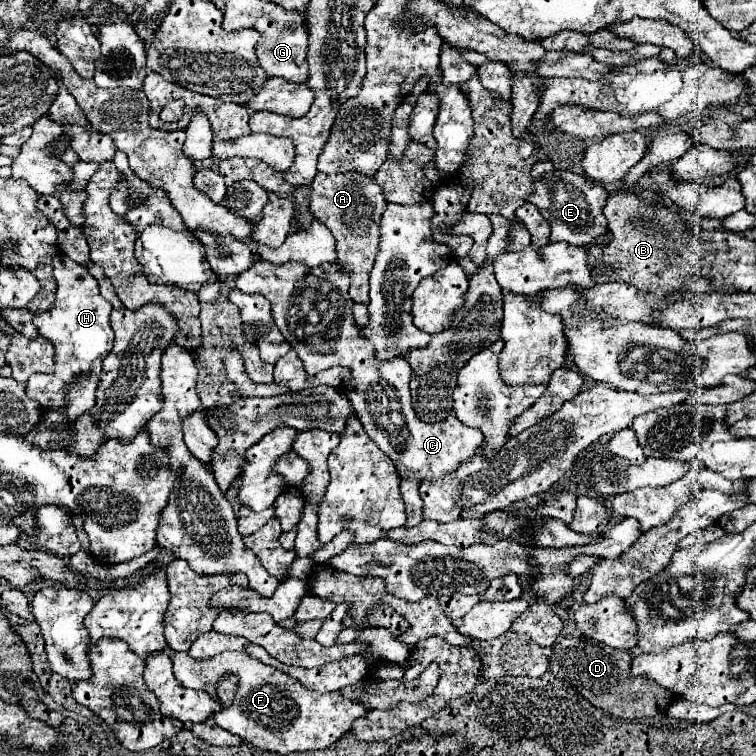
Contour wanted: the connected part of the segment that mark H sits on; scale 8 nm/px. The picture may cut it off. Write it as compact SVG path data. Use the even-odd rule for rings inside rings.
M57 253L53 257L53 275L57 281L55 305L33 319L39 333L55 343L55 369L49 375L35 373L27 381L27 395L45 411L59 411L69 421L95 407L95 391L101 377L103 355L111 351L113 329L109 327L111 303L99 293L97 279L93 279L87 267L77 265L67 255Z

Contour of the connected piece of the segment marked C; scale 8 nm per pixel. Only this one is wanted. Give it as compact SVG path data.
M257 261L251 269L235 277L235 285L245 293L261 293L271 303L275 325L297 351L309 375L317 375L331 365L351 369L351 381L345 393L367 435L395 463L399 477L415 477L419 481L437 479L457 469L459 463L475 453L477 445L483 441L483 433L479 433L479 429L459 423L455 415L449 415L439 423L423 423L415 415L409 395L409 363L401 357L393 361L379 361L373 357L375 349L359 337L359 325L353 323L353 301L347 291L349 287L331 285L331 279L343 275L337 263L319 265L313 269L301 263L287 263L279 267L269 263L269 275L261 275L261 267L267 271L267 263Z

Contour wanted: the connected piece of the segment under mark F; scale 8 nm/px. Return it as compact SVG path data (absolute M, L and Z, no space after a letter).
M225 651L205 661L195 661L187 653L175 653L173 669L175 679L183 687L207 691L211 697L217 697L215 683L219 683L219 677L223 677L223 673L235 673L239 677L239 689L235 691L233 703L213 715L215 723L241 737L247 745L279 755L329 747L351 729L351 723L357 717L367 713L363 705L345 699L339 691L323 695L309 691L299 685L295 677L281 673L275 667L249 657L247 653Z

